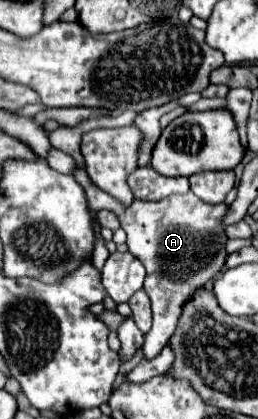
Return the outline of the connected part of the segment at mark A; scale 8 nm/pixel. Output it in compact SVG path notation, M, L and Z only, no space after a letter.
M77 169L75 179L81 183L87 207L93 213L102 209L113 209L119 215L121 229L127 233L129 251L143 263L147 269L145 275L145 293L151 299L153 307L153 327L145 335L143 353L147 359L153 359L163 345L169 343L171 335L177 329L179 315L183 315L185 303L193 299L193 295L203 289L211 279L215 279L227 259L227 251L219 249L221 243L227 241L223 219L229 213L229 205L207 205L199 201L191 191L185 195L171 195L161 201L133 201L131 207L123 209L111 195L103 193L95 187L87 173Z

